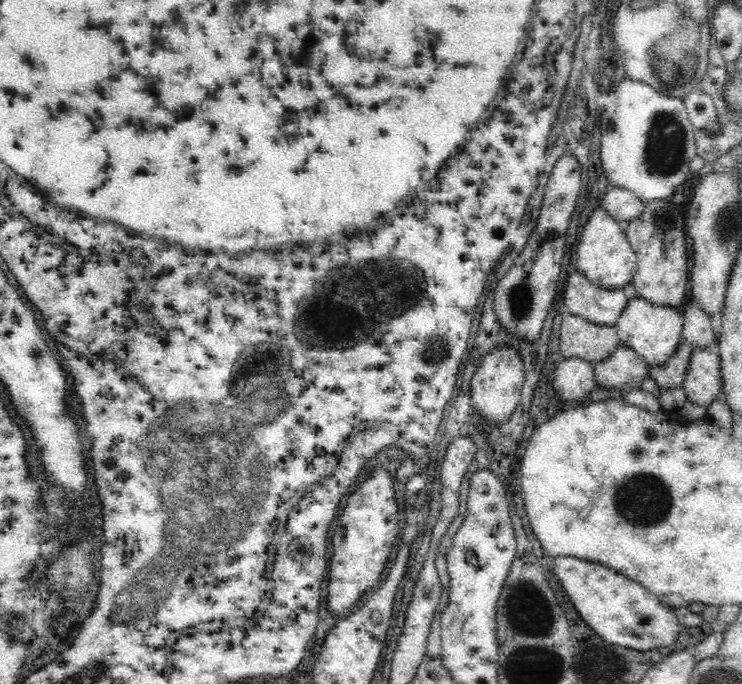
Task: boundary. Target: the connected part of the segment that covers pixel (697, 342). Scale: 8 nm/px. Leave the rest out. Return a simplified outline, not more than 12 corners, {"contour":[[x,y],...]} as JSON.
{"contour":[[686,304],[681,339],[692,347],[715,344],[710,316]]}

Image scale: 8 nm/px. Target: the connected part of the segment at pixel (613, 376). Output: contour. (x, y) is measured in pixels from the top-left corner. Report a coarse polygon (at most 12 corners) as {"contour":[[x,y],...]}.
{"contour":[[625,344],[593,363],[598,386],[620,388],[649,374],[649,364]]}

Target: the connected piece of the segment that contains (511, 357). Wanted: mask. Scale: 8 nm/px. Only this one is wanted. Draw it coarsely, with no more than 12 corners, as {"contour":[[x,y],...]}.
{"contour":[[516,348],[492,349],[472,378],[472,408],[492,426],[520,402]]}

